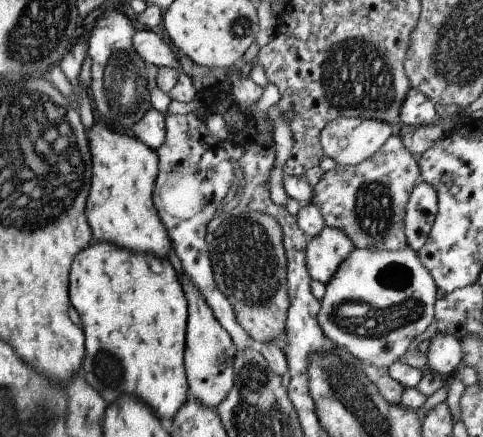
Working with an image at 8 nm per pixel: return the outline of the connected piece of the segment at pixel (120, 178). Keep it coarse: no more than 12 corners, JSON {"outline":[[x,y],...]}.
{"outline":[[87,129],[94,241],[168,259],[158,153]]}

